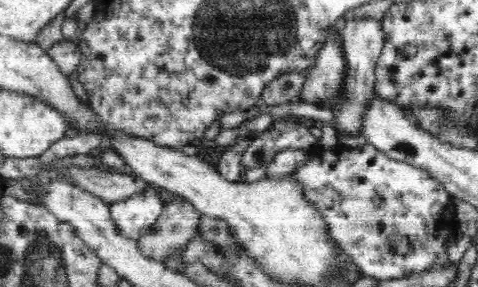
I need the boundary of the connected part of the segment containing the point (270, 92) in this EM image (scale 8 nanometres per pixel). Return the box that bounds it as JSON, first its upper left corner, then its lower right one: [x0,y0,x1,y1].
[260,71,305,105]

